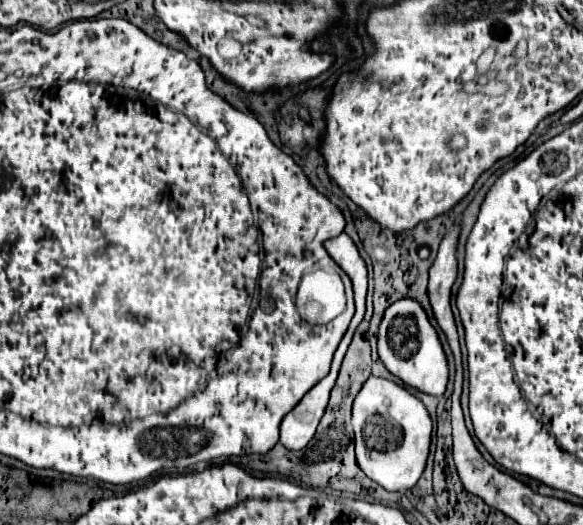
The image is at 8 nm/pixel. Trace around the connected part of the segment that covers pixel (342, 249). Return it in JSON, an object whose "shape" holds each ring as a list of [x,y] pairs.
{"shape":[[[340,233],[334,239],[328,239],[324,247],[330,253],[330,257],[350,275],[352,285],[354,285],[354,299],[356,299],[356,313],[354,313],[352,321],[362,321],[364,313],[366,313],[368,269],[366,269],[364,259],[358,253],[358,247],[346,233]]]}

